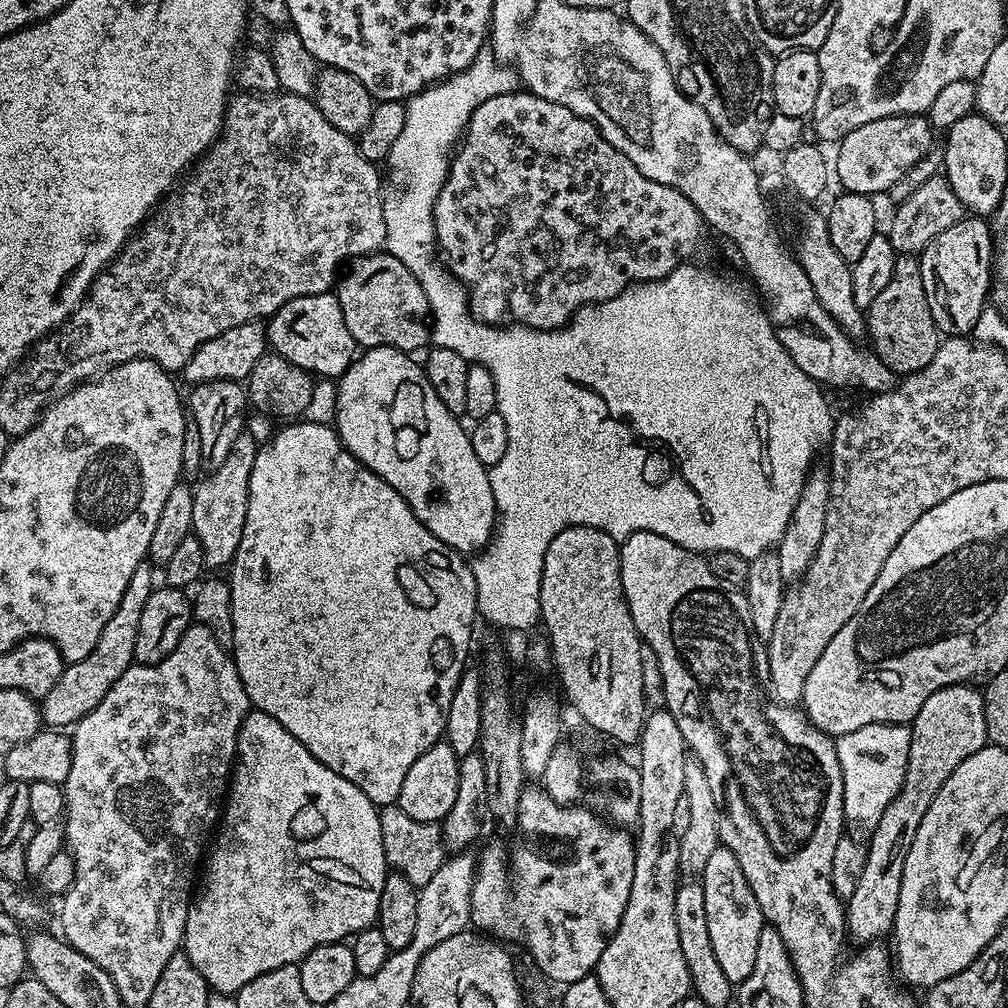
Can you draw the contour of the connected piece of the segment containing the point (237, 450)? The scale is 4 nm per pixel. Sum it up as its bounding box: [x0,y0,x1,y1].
[191,432,258,570]

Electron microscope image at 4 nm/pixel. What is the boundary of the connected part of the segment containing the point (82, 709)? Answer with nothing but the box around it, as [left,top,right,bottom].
[39,562,158,730]

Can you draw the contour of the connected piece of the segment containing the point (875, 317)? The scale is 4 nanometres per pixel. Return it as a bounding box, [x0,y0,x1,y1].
[866,254,942,374]

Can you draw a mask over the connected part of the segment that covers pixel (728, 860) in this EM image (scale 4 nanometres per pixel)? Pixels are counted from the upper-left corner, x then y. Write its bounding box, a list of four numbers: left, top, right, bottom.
[702,847,766,986]

